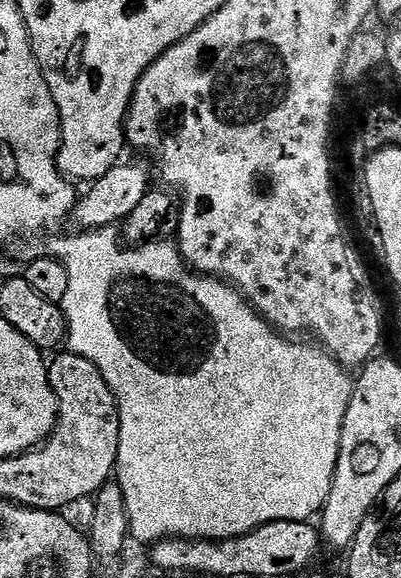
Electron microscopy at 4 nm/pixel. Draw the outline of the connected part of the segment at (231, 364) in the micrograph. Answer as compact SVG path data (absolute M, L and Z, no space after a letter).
M105 226L103 230L87 230L74 233L78 234L70 234L67 238L52 239L47 244L45 253L49 257L60 260L60 264L64 264L64 268L68 268L68 296L64 296L64 300L60 303L62 313L66 316L65 345L68 347L69 353L84 356L84 360L92 360L92 364L96 364L96 368L100 368L100 372L104 376L104 380L118 405L118 411L120 412L120 448L118 449L116 481L118 481L120 488L124 492L124 504L128 510L128 520L130 521L130 538L133 541L146 542L145 544L160 542L163 538L221 540L224 538L240 538L242 535L252 532L269 522L304 522L313 519L313 514L315 517L321 511L323 504L326 503L326 497L332 488L332 480L336 472L342 425L344 424L344 416L348 412L352 389L352 378L346 375L349 374L347 367L340 365L334 357L326 353L321 345L313 344L314 346L309 346L306 342L298 342L302 340L291 340L285 333L275 330L230 283L223 282L221 278L212 278L208 274L199 274L191 270L173 241L159 240L141 244L127 244L120 237L119 231L113 226Z

